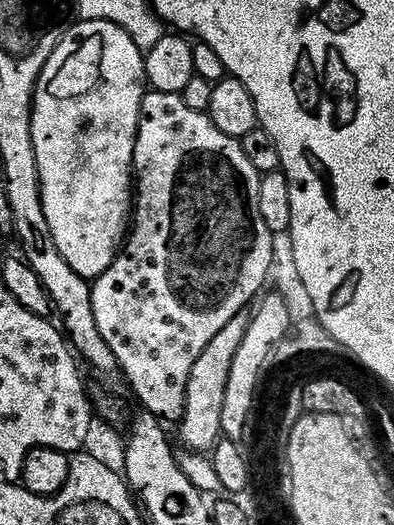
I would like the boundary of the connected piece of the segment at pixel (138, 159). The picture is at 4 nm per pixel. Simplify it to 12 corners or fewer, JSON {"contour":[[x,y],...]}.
{"contour":[[143,92],[132,224],[90,281],[139,406],[259,296],[241,140]]}

